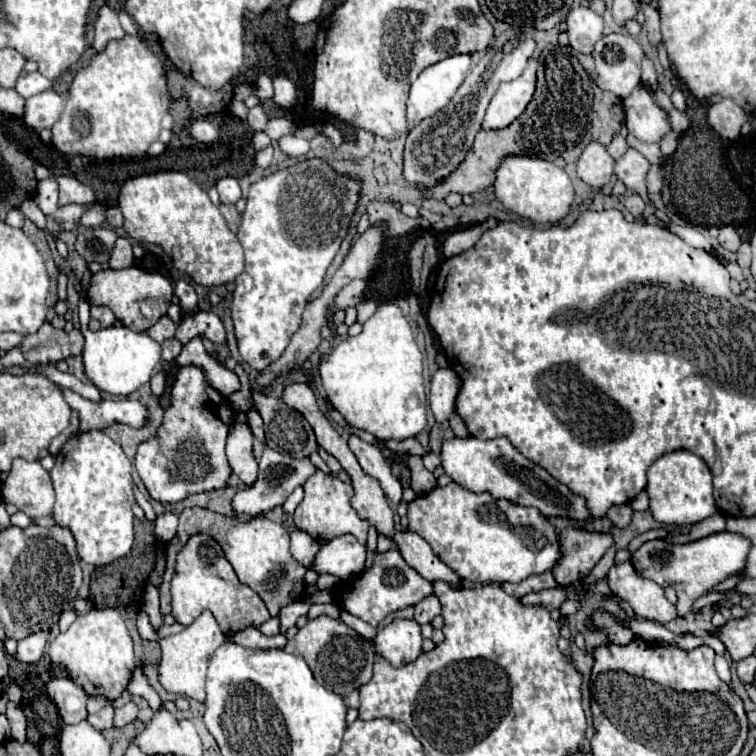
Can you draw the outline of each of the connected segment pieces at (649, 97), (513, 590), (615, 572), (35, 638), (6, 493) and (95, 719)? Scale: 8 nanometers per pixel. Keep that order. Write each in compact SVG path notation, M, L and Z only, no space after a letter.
M643 82L623 100L623 112L629 134L641 142L661 142L671 132L669 114L659 108L653 92Z
M547 570L543 574L535 574L535 576L529 576L525 578L523 582L517 582L517 584L511 584L511 582L505 582L503 584L503 590L511 596L517 596L521 598L523 594L531 594L531 592L539 592L539 590L545 590L545 588L555 588L559 586L555 580L553 580L553 574Z
M631 562L611 566L607 580L609 580L613 594L625 600L639 618L655 620L659 624L667 624L677 618L675 606L667 602L663 588L639 576L633 570Z
M41 630L41 632L35 632L35 634L19 640L17 660L27 662L27 664L39 662L45 652L45 646L49 644L49 638L51 638L51 630Z
M15 458L11 472L3 482L3 500L15 504L27 516L49 516L55 504L49 472L39 460L27 462Z
M103 708L101 712L87 718L87 722L91 722L91 726L95 726L95 730L99 730L99 732L111 728L113 726L111 720L113 720L113 708Z

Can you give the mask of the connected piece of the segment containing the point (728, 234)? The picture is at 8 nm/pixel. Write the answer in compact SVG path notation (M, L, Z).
M723 226L719 230L719 244L721 244L721 248L725 248L729 252L737 252L737 248L741 246L741 240L733 226Z

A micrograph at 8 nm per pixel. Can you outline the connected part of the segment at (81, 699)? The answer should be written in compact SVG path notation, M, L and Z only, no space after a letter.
M69 678L67 680L49 680L47 694L57 704L59 714L65 724L77 724L87 718L85 704L87 704L89 696L73 680L69 680Z

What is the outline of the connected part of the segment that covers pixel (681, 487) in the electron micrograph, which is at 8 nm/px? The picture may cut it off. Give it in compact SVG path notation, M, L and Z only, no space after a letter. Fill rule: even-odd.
M673 450L657 458L647 470L647 494L649 494L649 510L653 518L661 524L677 524L691 526L699 524L705 518L717 512L711 484L709 466L689 450Z

